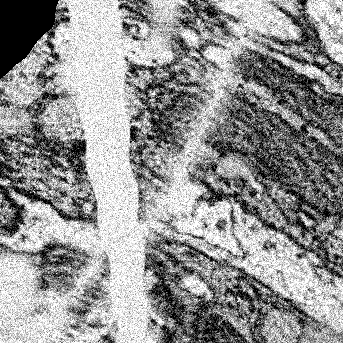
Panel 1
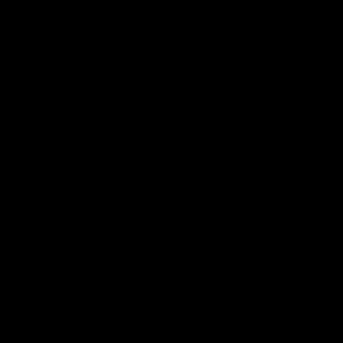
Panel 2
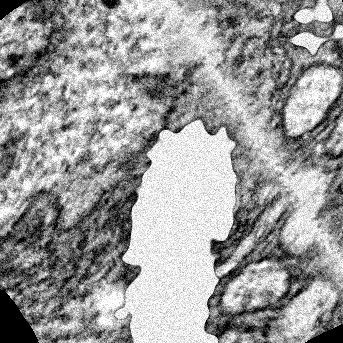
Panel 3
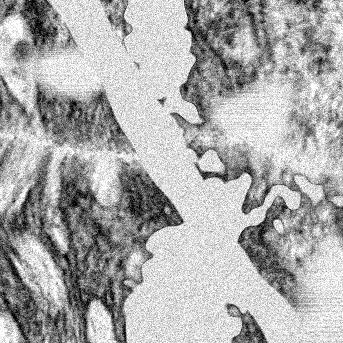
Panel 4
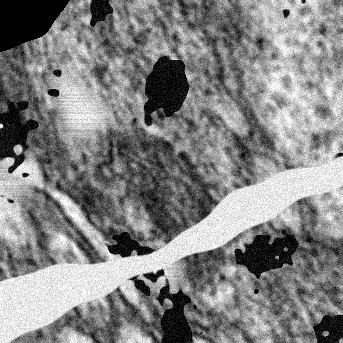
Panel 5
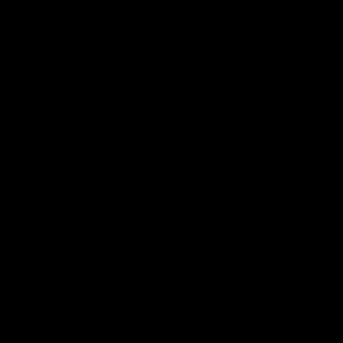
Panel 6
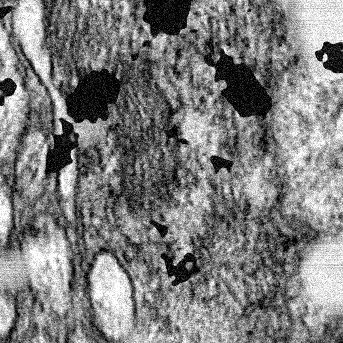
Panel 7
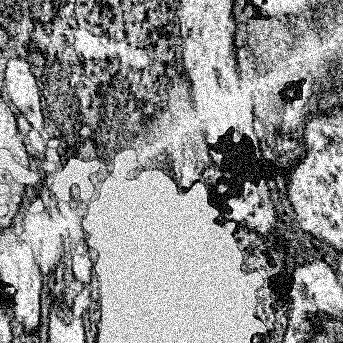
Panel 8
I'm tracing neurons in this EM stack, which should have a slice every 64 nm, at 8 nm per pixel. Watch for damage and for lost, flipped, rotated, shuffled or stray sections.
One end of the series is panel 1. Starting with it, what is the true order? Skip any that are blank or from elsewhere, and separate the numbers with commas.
1, 8, 7, 5, 4, 3

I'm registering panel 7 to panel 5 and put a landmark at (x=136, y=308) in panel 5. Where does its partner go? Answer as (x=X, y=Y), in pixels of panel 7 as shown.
(x=63, y=198)

